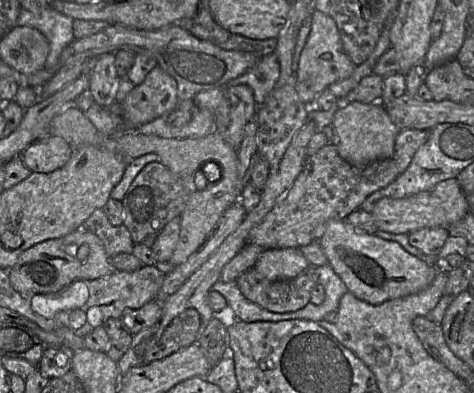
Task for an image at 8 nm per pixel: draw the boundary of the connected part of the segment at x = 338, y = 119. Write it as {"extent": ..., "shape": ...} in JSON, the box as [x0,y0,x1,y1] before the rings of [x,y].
{"extent":[331,99,400,167],"shape":[[[383,99],[372,104],[351,102],[336,112],[331,124],[336,131],[334,145],[336,145],[339,155],[351,165],[364,167],[393,155],[400,129],[392,122],[383,104]]]}

